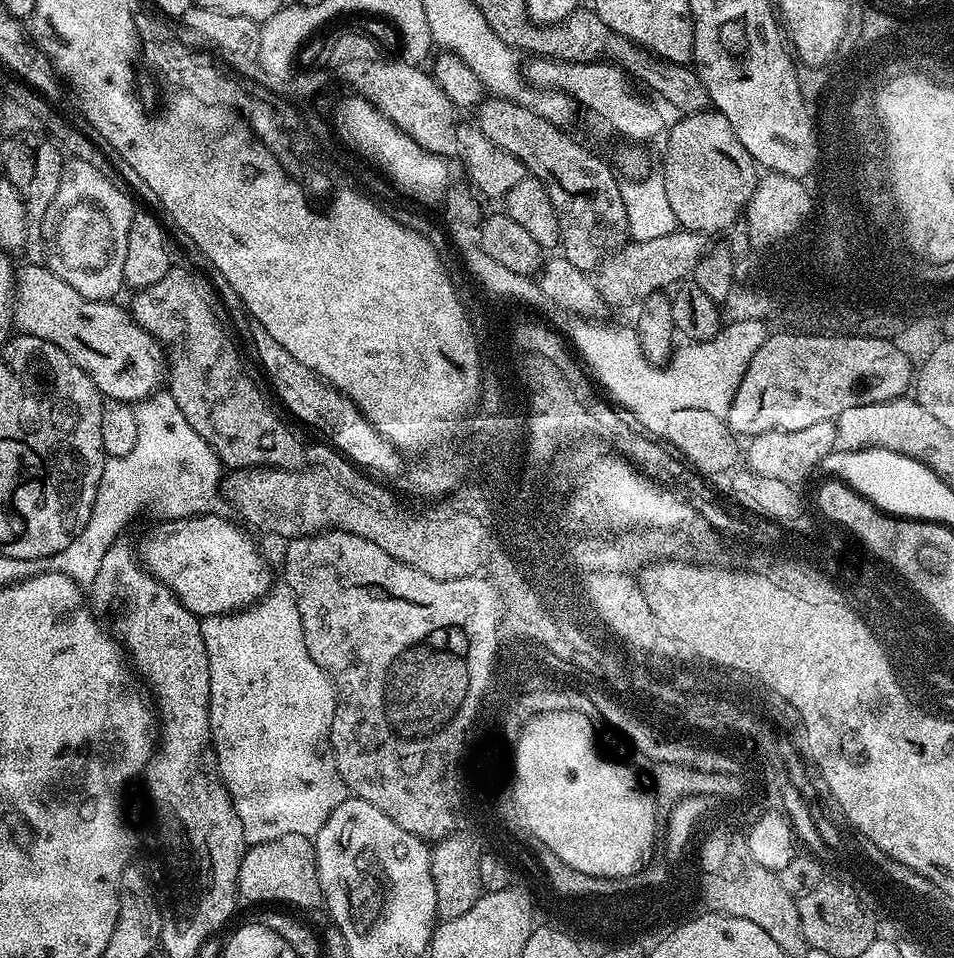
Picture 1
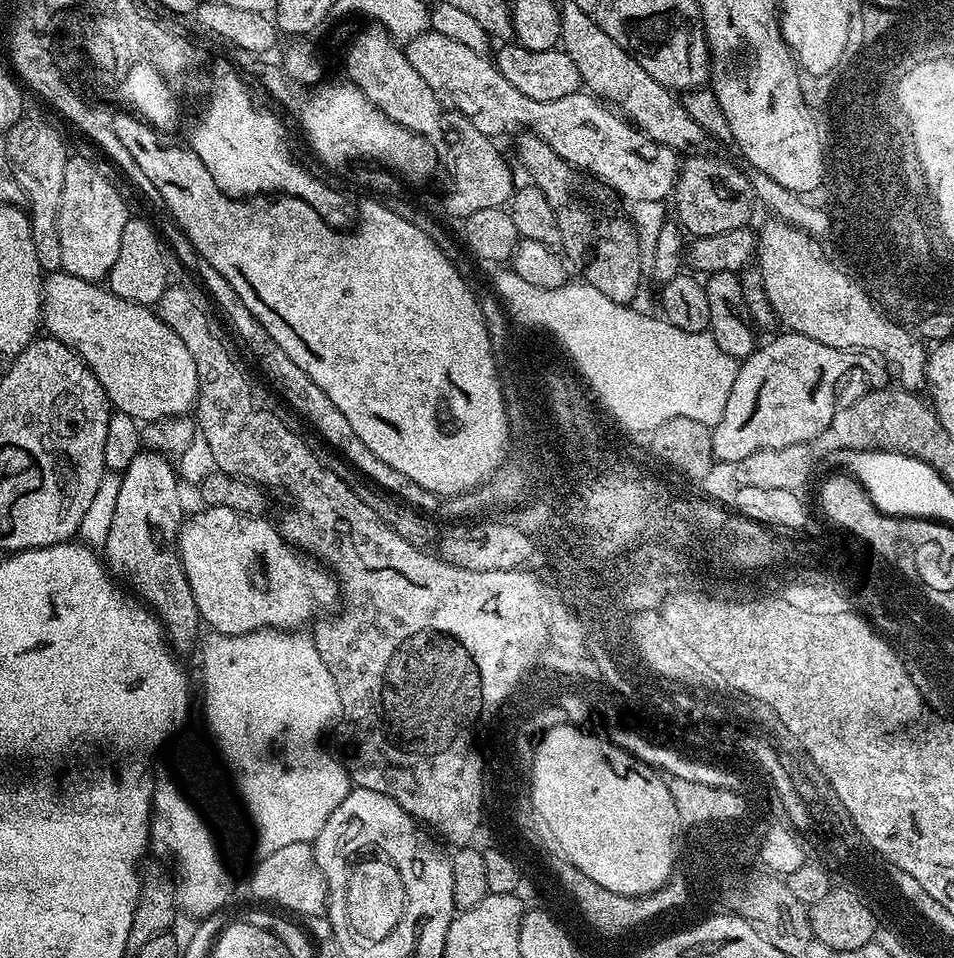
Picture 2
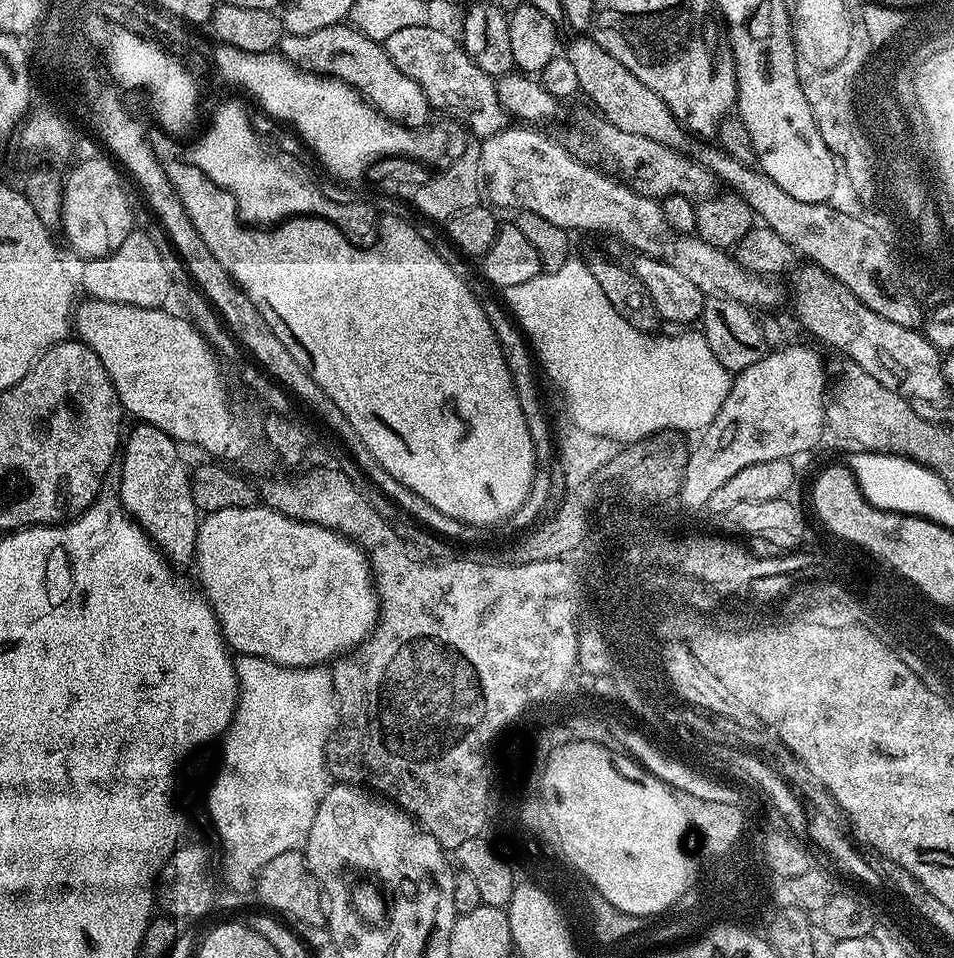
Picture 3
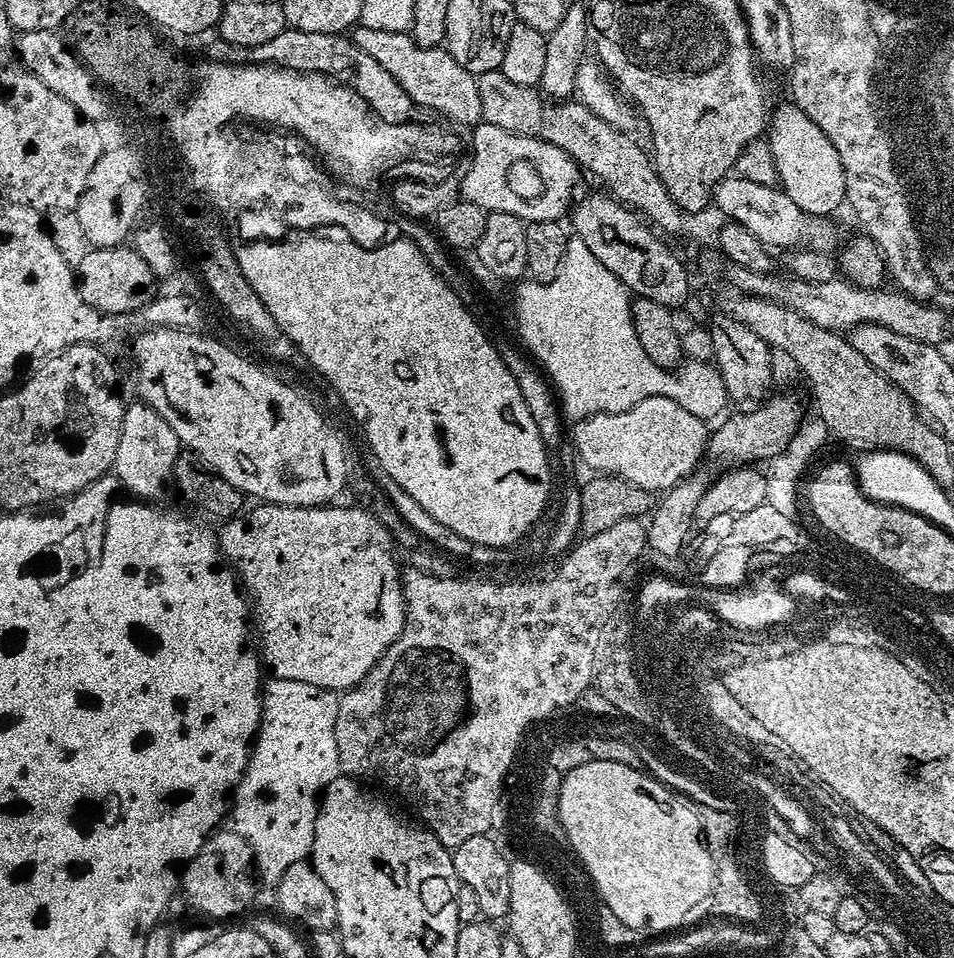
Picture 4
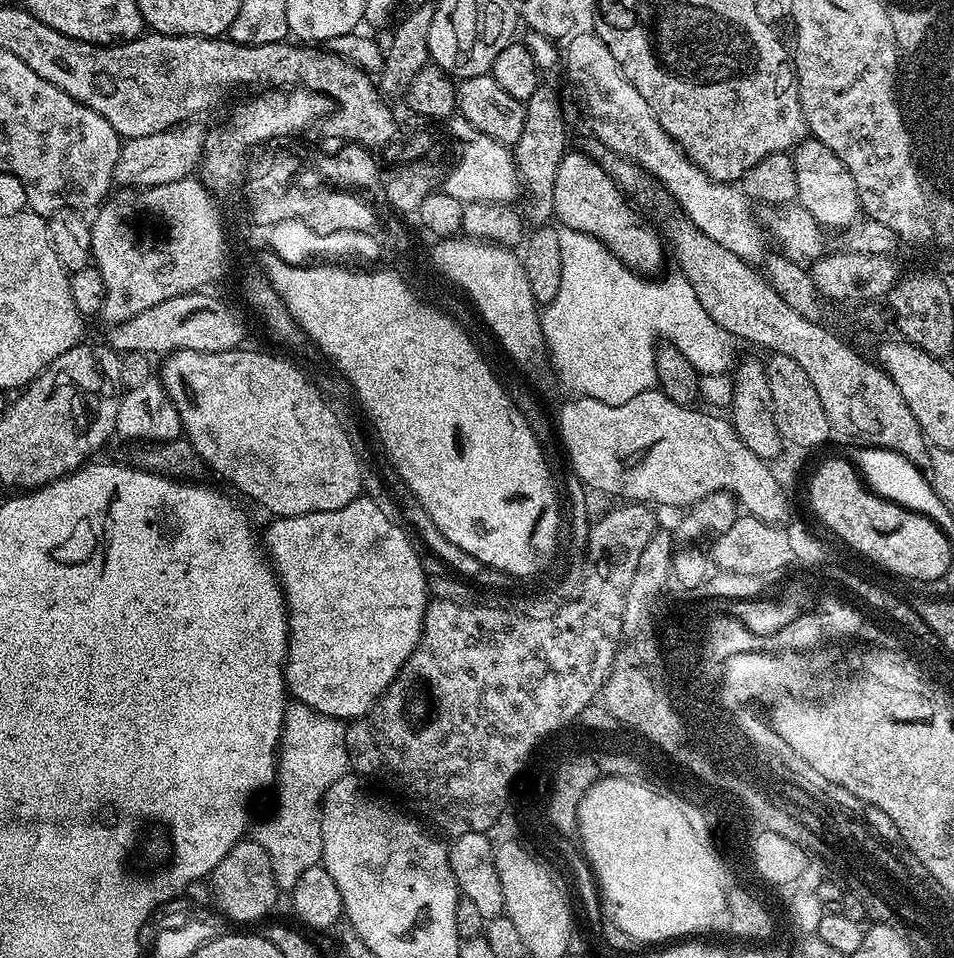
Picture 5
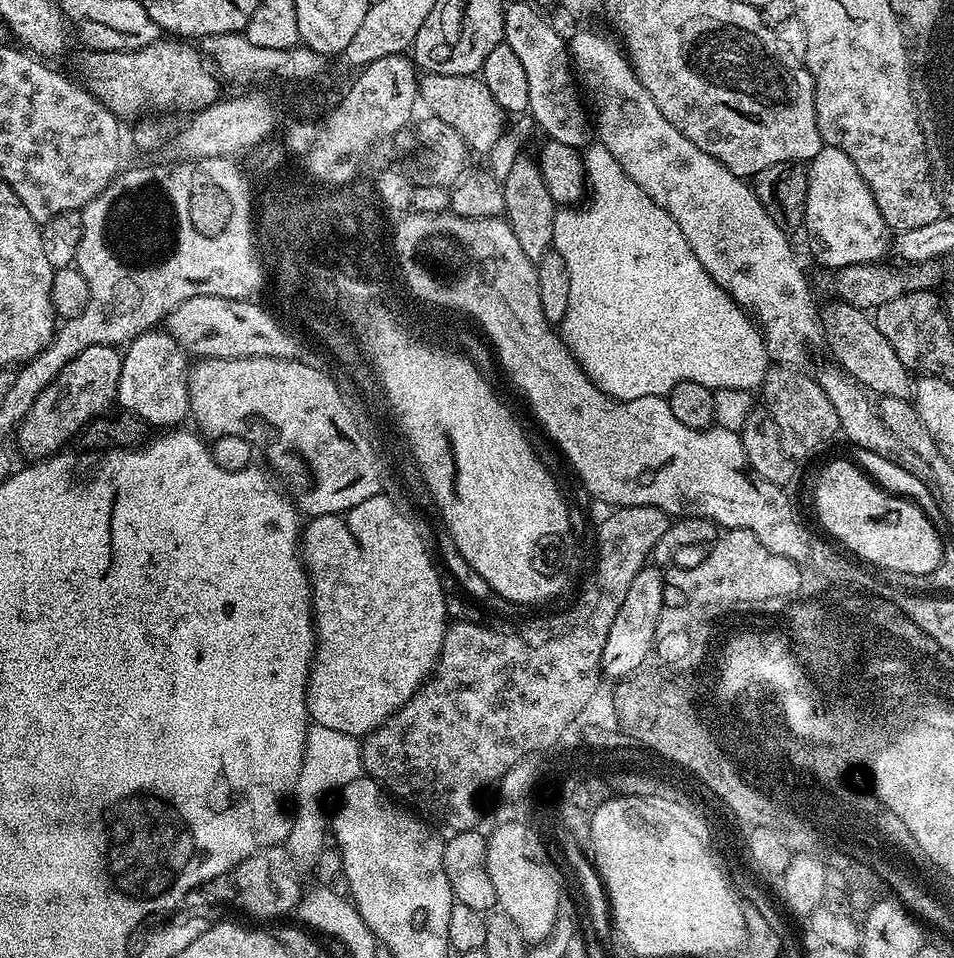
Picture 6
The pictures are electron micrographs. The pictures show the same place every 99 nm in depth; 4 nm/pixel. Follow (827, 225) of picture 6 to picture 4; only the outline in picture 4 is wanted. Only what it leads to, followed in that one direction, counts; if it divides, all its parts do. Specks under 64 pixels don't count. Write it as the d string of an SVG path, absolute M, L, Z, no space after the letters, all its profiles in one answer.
M789 106L789 108L780 108L777 112L775 109L770 116L770 127L767 129L766 139L776 159L779 187L798 208L810 215L828 218L839 204L845 203L848 191L842 158L838 158L838 150L834 150L834 142L830 142L826 134L822 134L818 125L801 108Z

